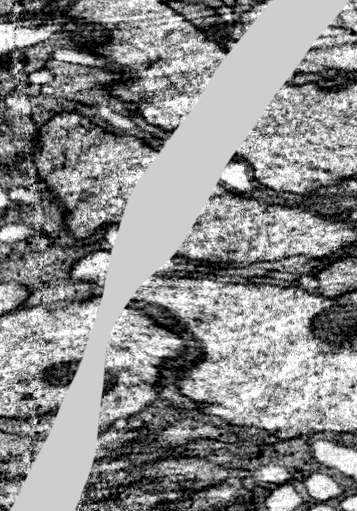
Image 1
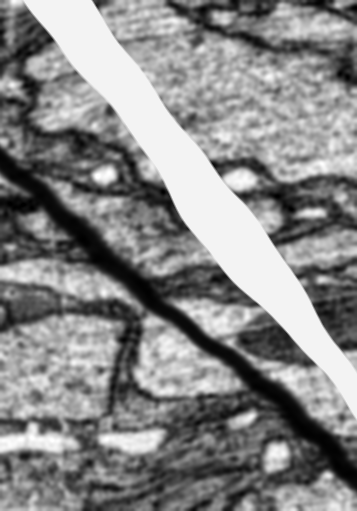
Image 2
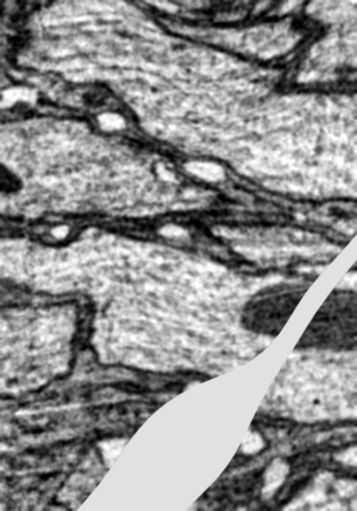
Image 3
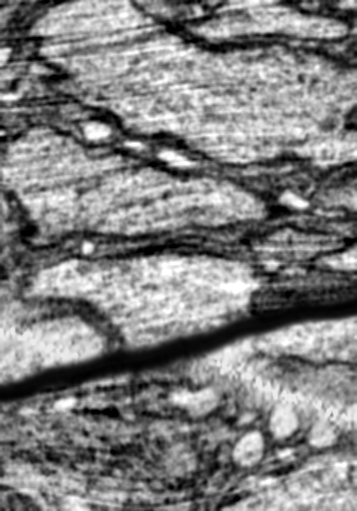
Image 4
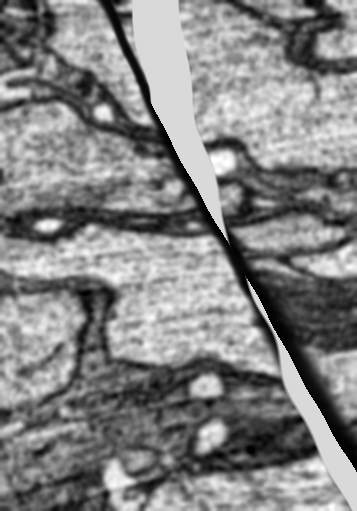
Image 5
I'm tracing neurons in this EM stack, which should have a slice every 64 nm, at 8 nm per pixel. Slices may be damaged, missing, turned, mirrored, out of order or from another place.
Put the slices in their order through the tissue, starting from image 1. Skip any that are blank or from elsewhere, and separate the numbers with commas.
1, 4, 2, 5, 3

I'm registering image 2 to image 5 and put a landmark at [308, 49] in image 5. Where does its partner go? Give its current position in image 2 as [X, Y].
[350, 70]

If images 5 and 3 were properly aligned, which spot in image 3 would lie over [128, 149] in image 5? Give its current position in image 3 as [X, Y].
[134, 156]

